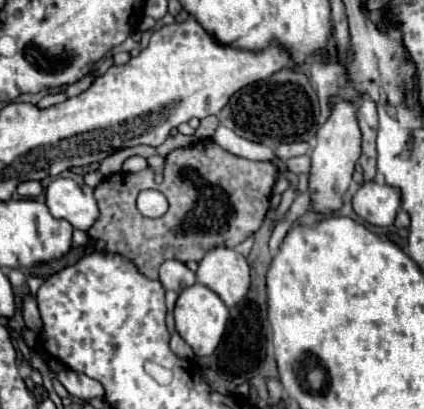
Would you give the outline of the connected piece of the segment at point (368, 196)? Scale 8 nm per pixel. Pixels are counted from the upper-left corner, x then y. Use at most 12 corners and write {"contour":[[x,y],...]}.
{"contour":[[364,182],[352,208],[372,226],[390,226],[400,192]]}

